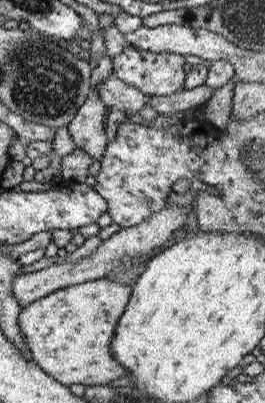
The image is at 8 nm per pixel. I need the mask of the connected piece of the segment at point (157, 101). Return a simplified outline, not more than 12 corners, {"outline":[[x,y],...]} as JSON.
{"outline":[[204,83],[169,96],[150,96],[146,107],[176,118],[204,108],[214,95]]}

